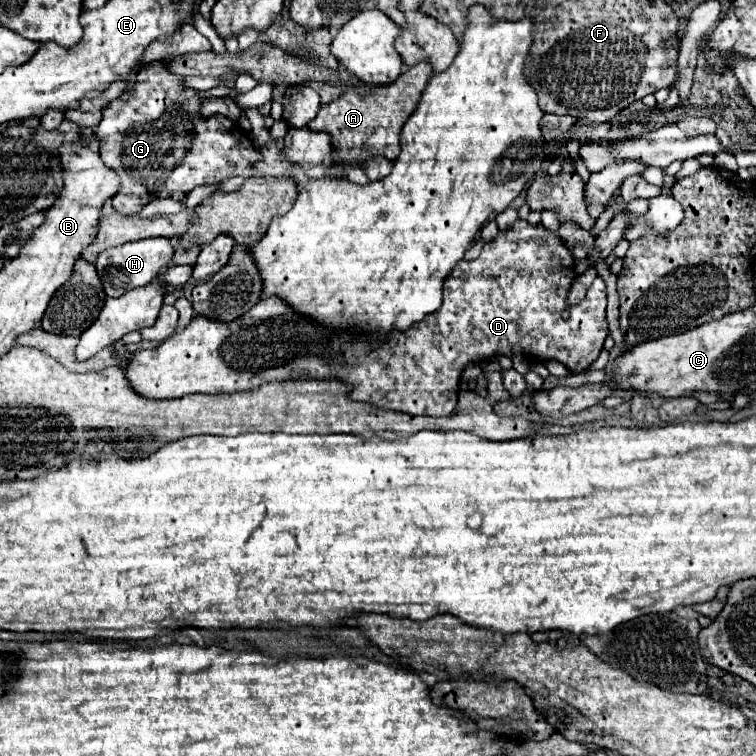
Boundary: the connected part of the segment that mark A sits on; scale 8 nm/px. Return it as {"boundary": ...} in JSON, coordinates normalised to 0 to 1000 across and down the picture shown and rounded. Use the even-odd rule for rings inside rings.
{"boundary":[[[560,79],[538,90],[538,95],[530,98],[522,108],[491,114],[488,127],[478,127],[472,116],[467,119],[456,116],[448,130],[422,143],[419,153],[406,164],[406,169],[435,175],[440,196],[448,198],[454,214],[478,217],[485,206],[509,206],[515,212],[522,212],[528,206],[530,169],[549,146],[557,122],[567,106],[567,98],[570,98],[570,85],[567,79]]]}

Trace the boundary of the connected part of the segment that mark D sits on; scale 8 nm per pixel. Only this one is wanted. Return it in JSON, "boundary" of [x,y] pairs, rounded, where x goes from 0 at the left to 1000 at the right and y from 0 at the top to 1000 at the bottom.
{"boundary":[[[681,291],[676,302],[663,304],[655,317],[642,320],[634,341],[610,344],[599,354],[597,365],[586,376],[586,402],[578,413],[562,418],[557,426],[538,437],[517,437],[509,450],[493,458],[493,450],[472,439],[470,434],[446,437],[427,431],[409,418],[390,413],[369,392],[345,394],[324,418],[313,423],[292,426],[271,418],[255,418],[255,423],[239,439],[224,444],[216,455],[197,463],[181,463],[165,487],[176,516],[194,526],[237,526],[258,519],[269,521],[306,521],[319,516],[343,513],[348,505],[361,503],[430,503],[440,500],[464,511],[462,526],[483,532],[507,542],[525,542],[538,548],[591,550],[604,537],[604,516],[612,489],[620,481],[636,481],[657,471],[692,468],[697,476],[737,476],[755,492],[771,492],[790,476],[803,447],[800,423],[800,373],[790,368],[771,399],[753,405],[750,389],[763,370],[761,344],[745,315],[718,296],[700,296],[697,291]]]}

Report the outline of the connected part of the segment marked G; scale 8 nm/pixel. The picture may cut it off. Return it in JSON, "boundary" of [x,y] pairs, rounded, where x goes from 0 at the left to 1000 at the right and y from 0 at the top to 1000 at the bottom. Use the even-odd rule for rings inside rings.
{"boundary":[[[205,79],[189,87],[181,98],[176,127],[168,132],[149,132],[144,143],[136,146],[136,159],[128,167],[126,183],[134,190],[131,201],[136,214],[160,238],[160,249],[149,259],[149,275],[157,283],[184,280],[187,272],[208,262],[237,265],[266,243],[290,243],[306,233],[329,233],[329,220],[343,212],[340,198],[306,156],[292,151],[276,156],[266,153],[263,146],[269,135],[271,132],[263,130],[263,122],[258,116],[247,116],[242,111],[242,103],[226,95],[216,79]]]}

